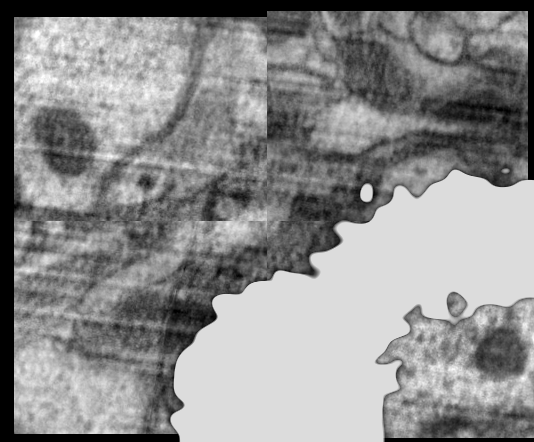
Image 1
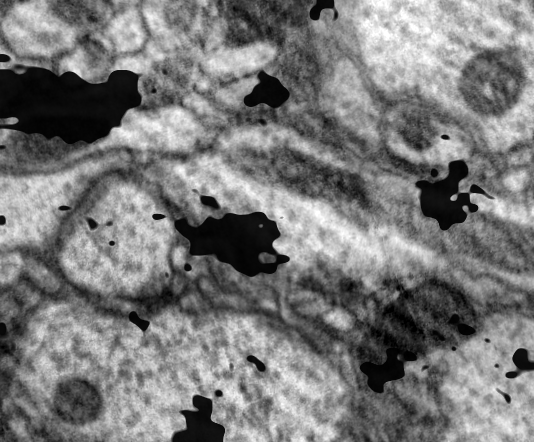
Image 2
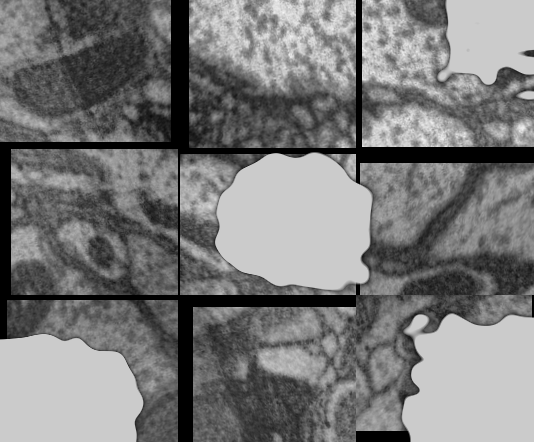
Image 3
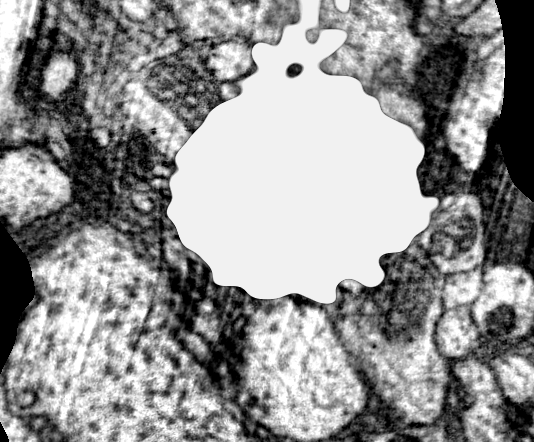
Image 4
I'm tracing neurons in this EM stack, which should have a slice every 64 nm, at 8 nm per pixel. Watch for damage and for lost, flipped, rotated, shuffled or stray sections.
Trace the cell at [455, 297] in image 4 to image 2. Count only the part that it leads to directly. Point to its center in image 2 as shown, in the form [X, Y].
[129, 33]

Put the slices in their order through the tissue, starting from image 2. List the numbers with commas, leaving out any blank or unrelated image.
2, 3, 1, 4

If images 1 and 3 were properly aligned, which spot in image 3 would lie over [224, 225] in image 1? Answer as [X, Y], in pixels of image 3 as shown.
[157, 175]

